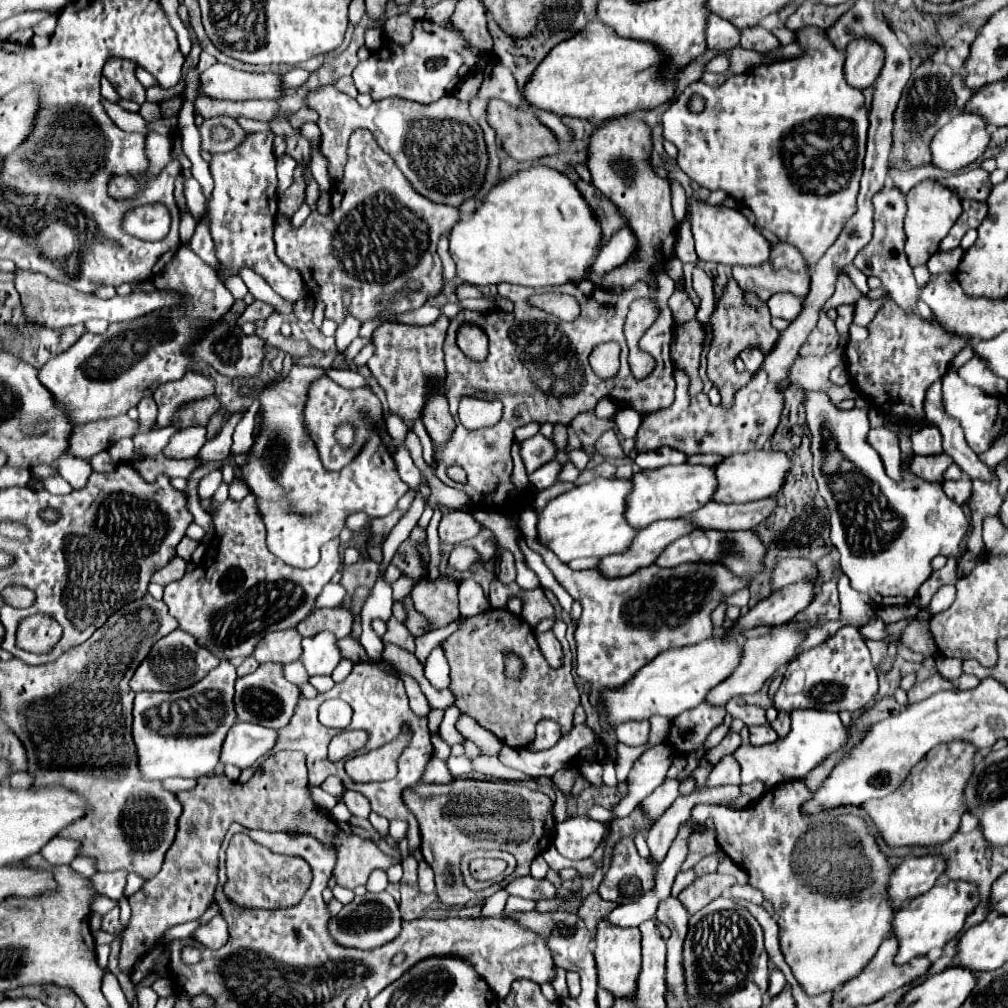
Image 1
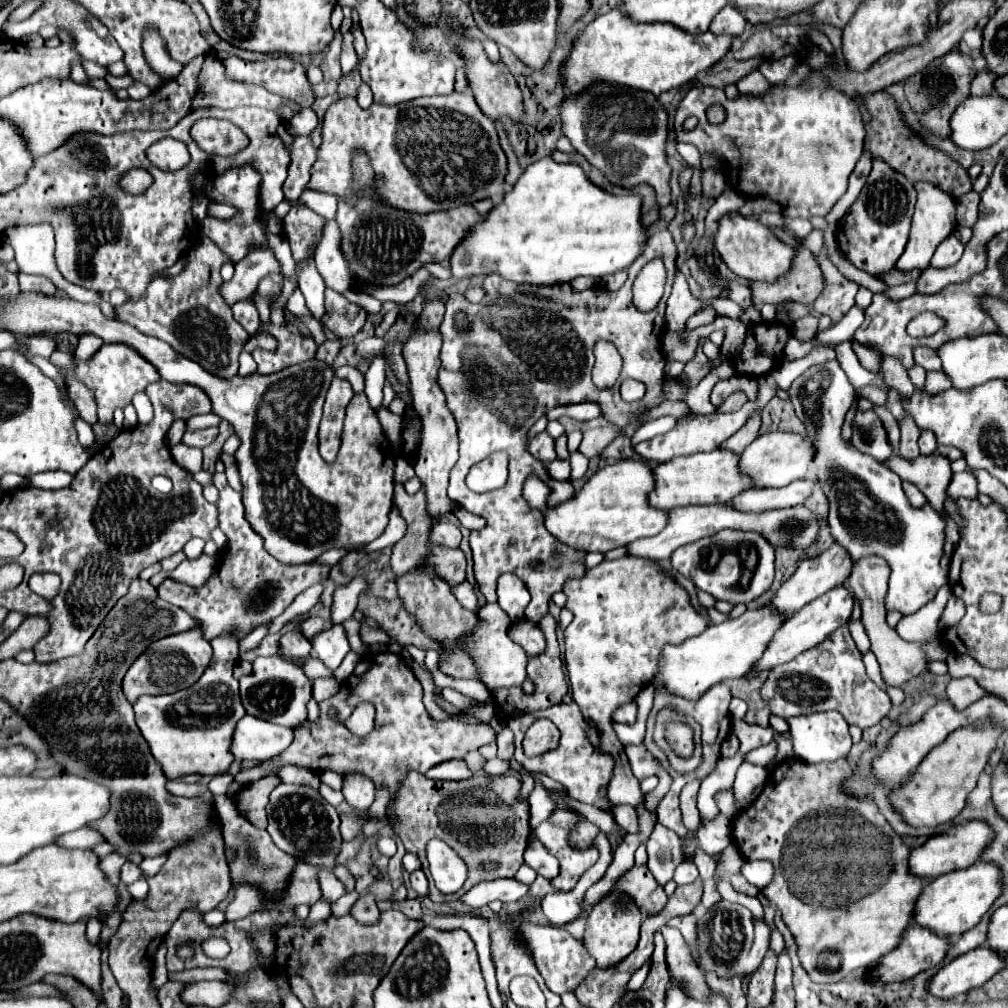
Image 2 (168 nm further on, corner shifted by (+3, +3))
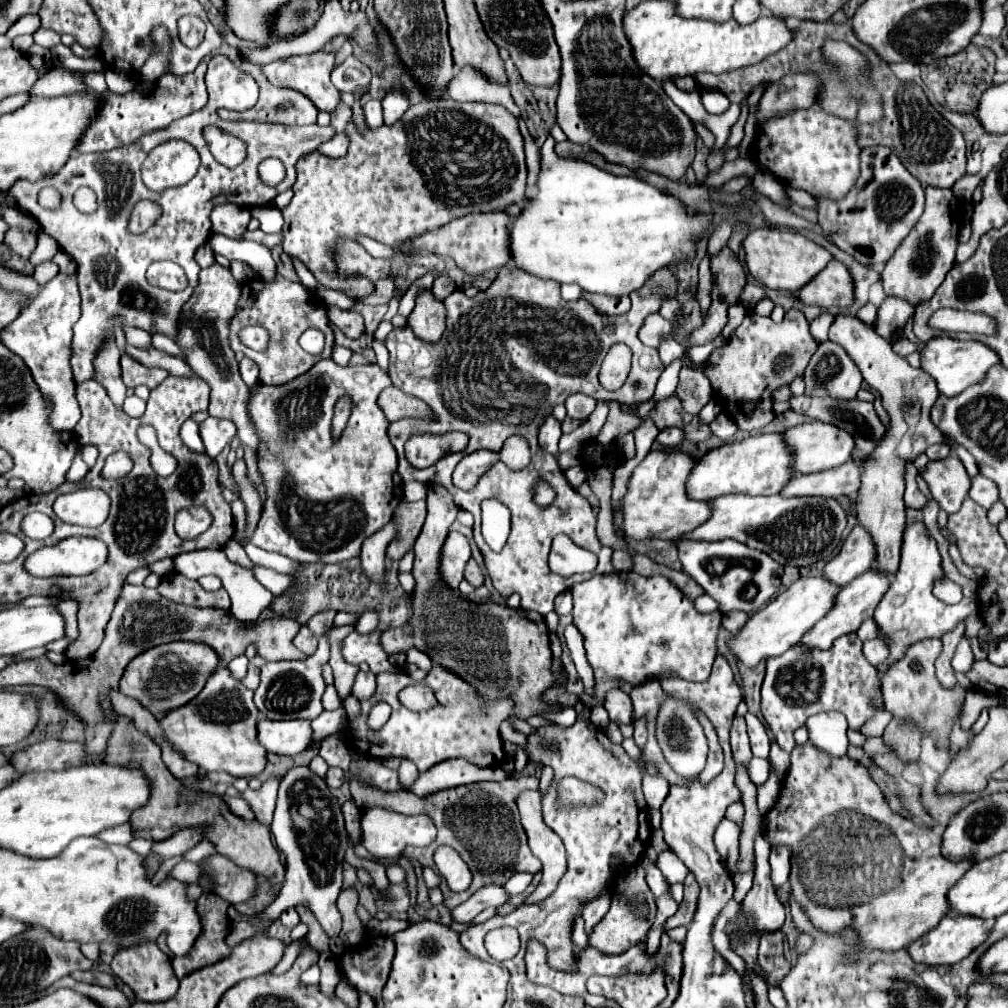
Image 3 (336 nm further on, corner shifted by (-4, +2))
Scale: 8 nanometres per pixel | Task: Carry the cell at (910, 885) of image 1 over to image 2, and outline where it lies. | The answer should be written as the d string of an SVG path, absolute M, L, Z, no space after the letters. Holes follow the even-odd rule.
M966 822L964 826L952 826L952 828L948 828L944 834L930 838L926 844L916 846L916 848L910 852L908 872L910 872L912 876L918 876L918 878L934 880L934 878L938 878L938 876L942 876L942 874L948 874L948 872L952 872L952 870L968 868L968 866L972 866L972 864L978 860L978 856L982 854L984 846L990 842L992 834L994 834L994 832L992 832L984 822Z

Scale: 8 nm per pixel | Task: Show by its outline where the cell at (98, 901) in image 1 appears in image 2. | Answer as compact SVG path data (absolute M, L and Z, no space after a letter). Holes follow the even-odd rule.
M145 879L136 881L128 886L128 891L136 900L144 900L149 892L149 886Z

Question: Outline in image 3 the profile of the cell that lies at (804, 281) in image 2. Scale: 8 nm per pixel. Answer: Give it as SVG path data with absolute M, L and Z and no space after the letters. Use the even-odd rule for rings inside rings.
M831 261L811 283L797 291L797 297L817 307L851 307L855 301L851 273L843 263Z

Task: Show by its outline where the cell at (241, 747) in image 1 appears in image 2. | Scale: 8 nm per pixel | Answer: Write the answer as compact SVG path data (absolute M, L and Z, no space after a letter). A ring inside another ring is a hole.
M244 716L234 730L232 756L236 760L268 760L284 752L292 742L292 730L264 722L256 716Z

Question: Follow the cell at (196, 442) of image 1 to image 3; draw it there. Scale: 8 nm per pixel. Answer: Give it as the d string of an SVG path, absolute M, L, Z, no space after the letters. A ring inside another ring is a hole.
M207 417L201 425L201 439L205 445L205 453L209 457L217 457L233 439L237 427L227 421L227 419L217 419L217 417Z

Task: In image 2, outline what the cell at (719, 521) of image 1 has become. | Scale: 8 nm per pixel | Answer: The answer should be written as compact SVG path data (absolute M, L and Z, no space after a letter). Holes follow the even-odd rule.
M796 480L784 488L752 488L744 494L738 494L728 502L730 506L736 506L736 510L744 510L748 514L752 512L766 512L766 510L782 510L802 504L814 488L812 480Z

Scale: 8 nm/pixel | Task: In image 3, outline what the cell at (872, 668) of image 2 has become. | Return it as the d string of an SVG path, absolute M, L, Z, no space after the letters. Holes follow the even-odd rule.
M873 639L873 641L865 641L863 643L863 655L869 663L879 665L881 661L885 661L887 657L887 643L883 643L881 639Z

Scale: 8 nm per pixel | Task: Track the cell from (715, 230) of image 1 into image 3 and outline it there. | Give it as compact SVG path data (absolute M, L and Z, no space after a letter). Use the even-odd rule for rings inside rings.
M759 227L751 231L743 241L745 253L747 253L747 267L749 273L761 281L769 289L787 289L787 291L799 291L805 283L809 283L823 267L833 259L833 255L817 245L815 241L807 239L801 233L793 231L777 231L769 227Z

